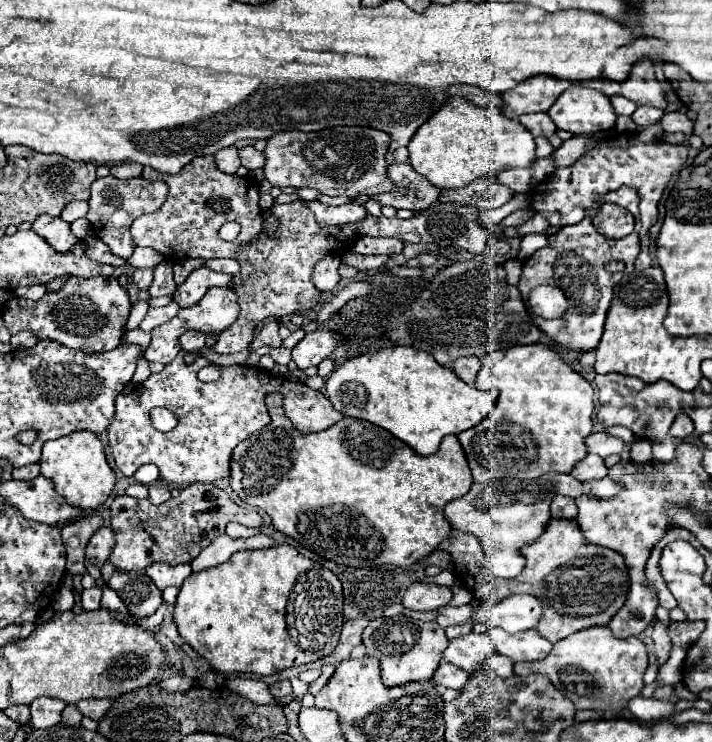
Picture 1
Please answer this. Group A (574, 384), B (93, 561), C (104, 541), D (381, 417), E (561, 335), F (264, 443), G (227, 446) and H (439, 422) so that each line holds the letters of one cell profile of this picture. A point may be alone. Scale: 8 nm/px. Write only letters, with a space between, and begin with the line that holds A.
A
B C
D H
E
F
G

